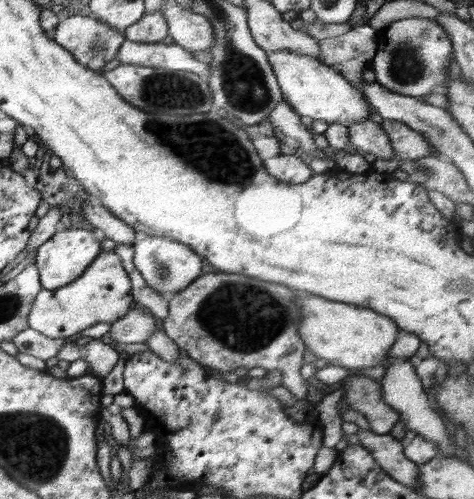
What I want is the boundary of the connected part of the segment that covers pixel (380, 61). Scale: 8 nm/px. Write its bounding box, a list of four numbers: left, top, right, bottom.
[371,16,456,100]

